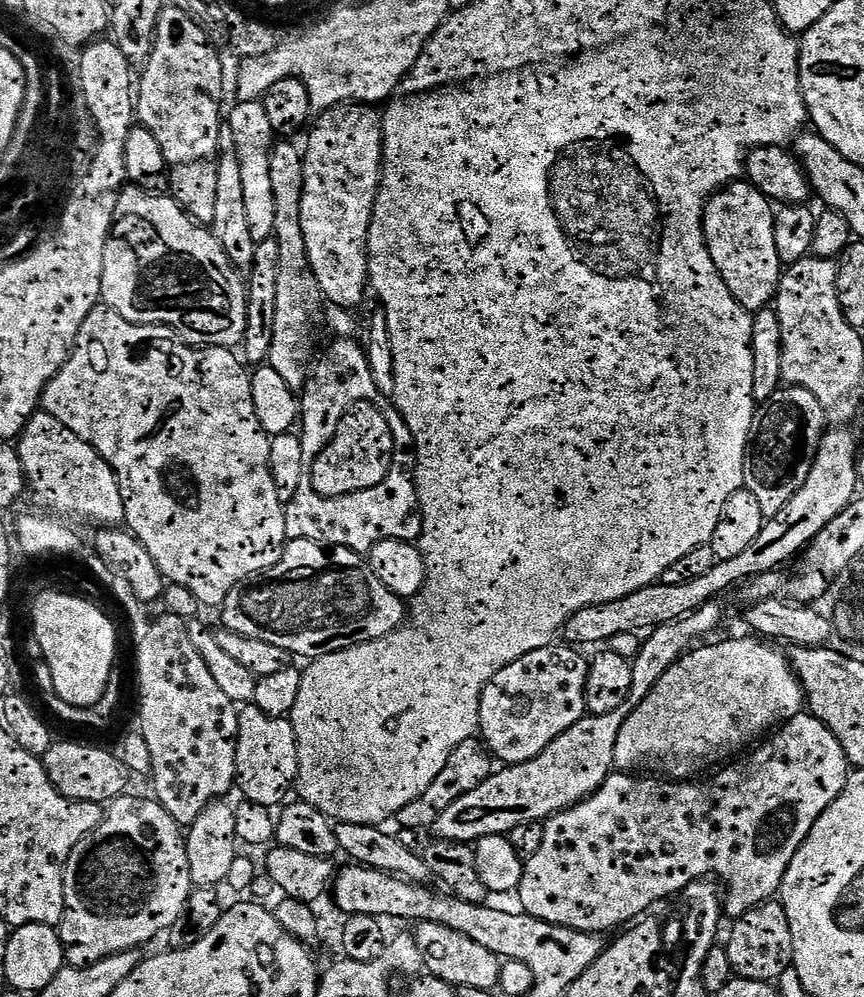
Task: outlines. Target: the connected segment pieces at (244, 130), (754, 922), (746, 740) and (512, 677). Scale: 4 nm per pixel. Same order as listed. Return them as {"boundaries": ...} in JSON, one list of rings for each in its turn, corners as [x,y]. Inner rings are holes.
{"boundaries":[[[[263,99],[242,100],[233,103],[232,113],[227,113],[226,126],[234,134],[234,146],[238,162],[242,166],[242,190],[246,194],[246,210],[253,230],[272,223],[272,191],[270,190],[270,154],[274,133],[270,126],[270,114],[266,114]]],[[[765,902],[749,908],[735,921],[732,937],[726,941],[726,949],[732,970],[736,976],[745,976],[755,980],[779,981],[786,969],[792,967],[794,942],[790,934],[790,922],[779,902]]],[[[751,639],[752,640],[724,640],[721,644],[708,644],[705,648],[696,646],[685,652],[684,655],[680,657],[680,661],[672,666],[670,670],[658,680],[655,686],[652,687],[650,694],[646,696],[644,701],[641,702],[637,708],[633,708],[627,713],[622,730],[618,734],[618,746],[614,748],[614,758],[616,759],[615,767],[620,770],[636,770],[639,764],[644,764],[647,760],[660,760],[663,756],[677,756],[680,760],[720,760],[723,756],[730,755],[731,752],[742,751],[747,744],[753,743],[752,745],[755,745],[765,734],[779,729],[787,720],[793,720],[794,717],[801,715],[806,704],[806,695],[804,693],[803,684],[800,683],[800,677],[796,675],[789,657],[787,655],[783,656],[783,654],[776,649],[779,647],[773,646],[763,639]]],[[[553,642],[547,648],[534,650],[518,662],[510,662],[486,686],[486,690],[480,699],[480,730],[479,735],[482,737],[487,749],[501,765],[525,764],[534,759],[558,734],[570,730],[574,722],[578,722],[586,714],[584,707],[584,691],[588,681],[589,657],[583,656],[580,651],[572,646],[565,646],[563,643]]]]}

